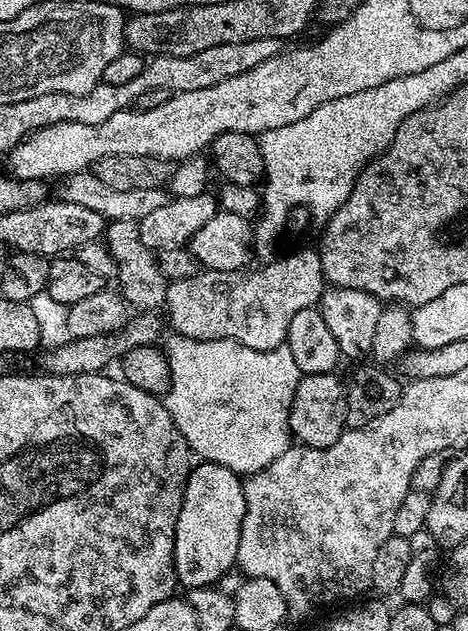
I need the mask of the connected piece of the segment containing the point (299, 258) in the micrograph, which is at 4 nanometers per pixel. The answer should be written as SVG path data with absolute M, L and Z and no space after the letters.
M303 246L300 252L291 252L288 256L283 256L280 260L272 259L270 262L272 264L267 264L264 266L260 272L246 273L248 288L243 288L243 284L239 281L241 278L239 272L213 272L210 270L199 270L196 276L183 276L180 280L172 279L167 286L167 298L165 301L166 311L171 311L171 320L169 316L169 324L176 328L176 333L179 336L184 336L190 340L233 340L236 344L244 344L247 348L252 348L258 352L268 352L274 348L282 348L287 343L287 335L289 334L289 322L293 322L293 318L301 310L310 308L312 306L318 305L322 301L323 294L325 291L325 281L323 279L323 271L321 270L321 258L319 257L318 251L310 246Z

